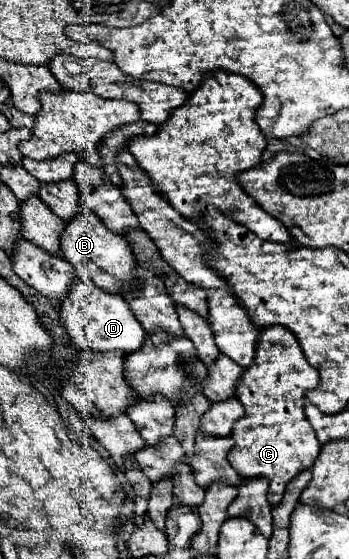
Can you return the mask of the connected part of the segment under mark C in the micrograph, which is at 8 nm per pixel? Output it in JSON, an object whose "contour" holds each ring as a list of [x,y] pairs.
{"contour":[[[278,325],[260,329],[254,365],[250,365],[250,369],[246,369],[242,373],[242,377],[236,385],[236,399],[244,407],[244,417],[240,421],[236,421],[232,427],[232,439],[236,443],[230,449],[228,461],[240,473],[242,479],[250,479],[250,477],[260,475],[260,477],[266,477],[270,481],[270,489],[268,489],[270,505],[280,503],[288,481],[292,477],[296,477],[298,473],[310,469],[320,453],[320,443],[316,439],[316,433],[310,427],[308,419],[302,417],[304,415],[304,395],[306,395],[306,391],[314,389],[316,385],[318,385],[318,369],[308,365],[294,333],[290,333],[288,329],[282,329]]]}

